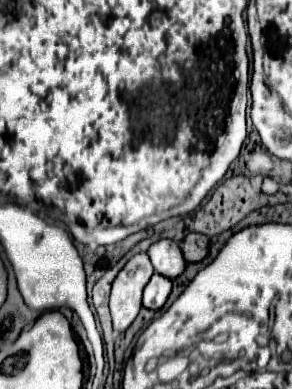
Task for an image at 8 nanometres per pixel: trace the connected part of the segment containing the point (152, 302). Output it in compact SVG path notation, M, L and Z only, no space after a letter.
M154 272L154 276L150 278L150 282L146 284L144 288L144 306L146 308L152 308L152 310L158 310L164 306L168 294L172 290L172 280L168 280L166 276Z

